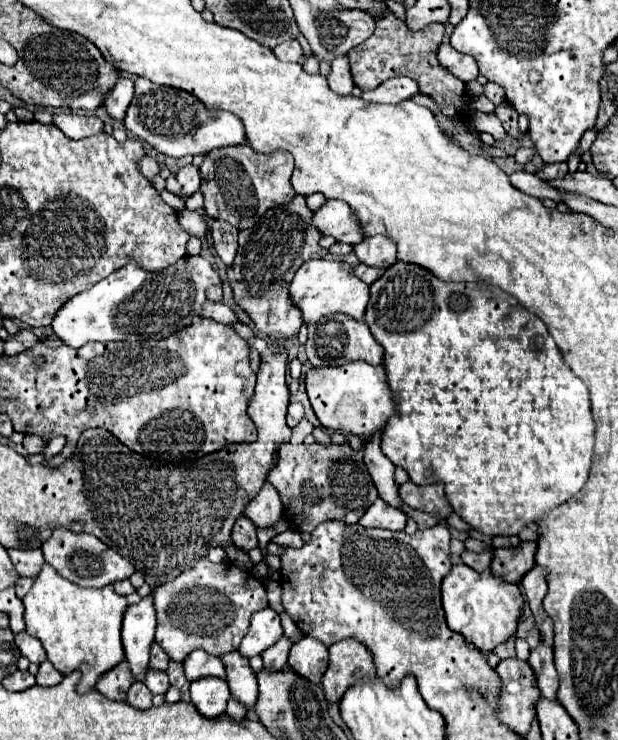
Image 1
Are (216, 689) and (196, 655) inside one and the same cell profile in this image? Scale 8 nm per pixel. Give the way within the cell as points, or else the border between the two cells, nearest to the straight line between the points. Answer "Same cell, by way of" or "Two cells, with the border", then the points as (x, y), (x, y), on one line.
Two cells, with the border (190, 683), (194, 682), (195, 680), (200, 680), (201, 678), (207, 676), (216, 676), (218, 677), (218, 679), (226, 679)

